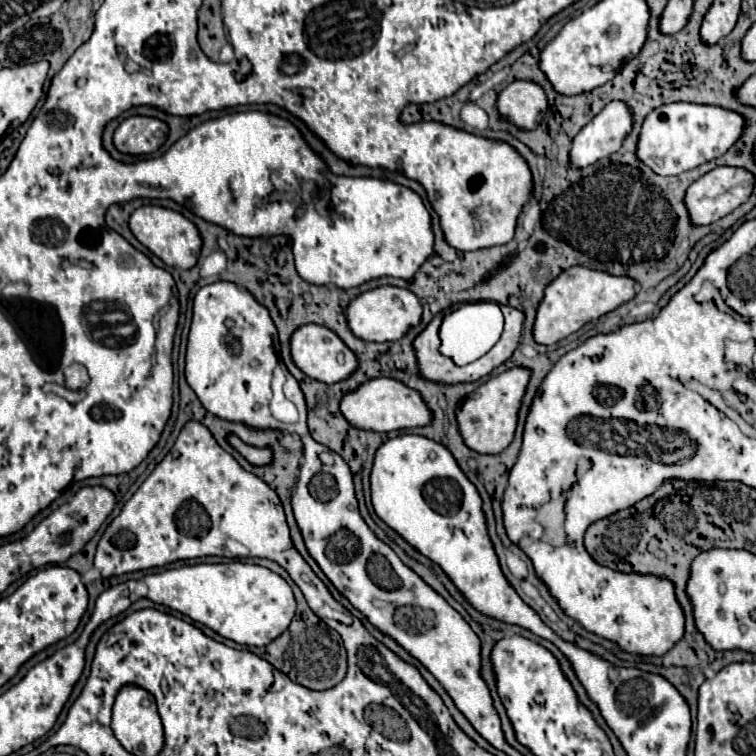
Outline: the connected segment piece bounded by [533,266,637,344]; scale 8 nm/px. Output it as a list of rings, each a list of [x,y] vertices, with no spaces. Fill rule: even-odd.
[[[573,266],[561,276],[557,276],[545,292],[545,298],[539,304],[537,318],[535,318],[535,340],[539,344],[555,344],[569,334],[583,328],[587,322],[609,314],[611,310],[623,306],[625,302],[637,296],[635,280],[629,276],[613,276],[601,270],[591,270],[585,266]]]

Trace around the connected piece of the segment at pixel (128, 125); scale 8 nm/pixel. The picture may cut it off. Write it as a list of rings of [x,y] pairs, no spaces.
[[[131,116],[119,124],[115,130],[113,142],[119,152],[125,154],[151,154],[167,140],[169,126],[159,118],[149,116]]]

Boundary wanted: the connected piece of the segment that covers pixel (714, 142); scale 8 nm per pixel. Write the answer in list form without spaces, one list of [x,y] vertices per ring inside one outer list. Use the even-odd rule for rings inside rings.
[[[689,102],[665,104],[651,112],[643,122],[637,144],[637,156],[661,176],[683,174],[725,154],[737,142],[737,136],[743,134],[743,126],[745,118],[741,114],[729,112],[721,106]]]

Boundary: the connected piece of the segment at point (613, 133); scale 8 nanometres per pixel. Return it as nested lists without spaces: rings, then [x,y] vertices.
[[[609,102],[573,140],[571,164],[585,168],[617,152],[633,128],[633,110],[621,102]]]

